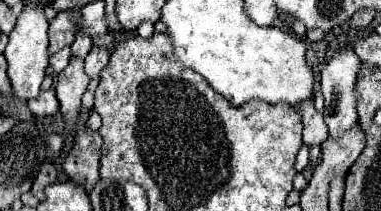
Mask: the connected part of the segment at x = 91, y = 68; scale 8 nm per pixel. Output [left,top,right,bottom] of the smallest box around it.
[85,48,109,78]

